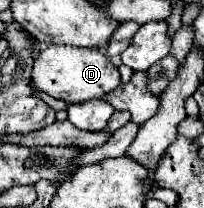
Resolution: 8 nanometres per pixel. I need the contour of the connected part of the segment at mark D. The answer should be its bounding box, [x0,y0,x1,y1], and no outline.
[32,44,120,104]

